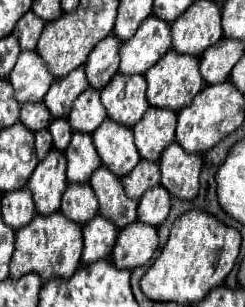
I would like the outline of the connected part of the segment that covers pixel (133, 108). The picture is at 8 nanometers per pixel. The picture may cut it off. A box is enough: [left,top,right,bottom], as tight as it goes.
[101,73,149,127]

